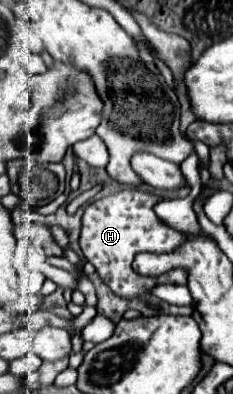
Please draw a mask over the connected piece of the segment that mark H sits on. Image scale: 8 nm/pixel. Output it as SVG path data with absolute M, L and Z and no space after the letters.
M120 190L112 196L94 200L82 214L80 248L88 262L94 264L100 280L120 298L132 300L148 296L160 284L186 284L186 272L180 268L156 278L144 278L132 270L132 260L138 252L172 252L182 242L182 236L174 228L164 226L154 214L152 206L156 202L158 198L146 192Z

